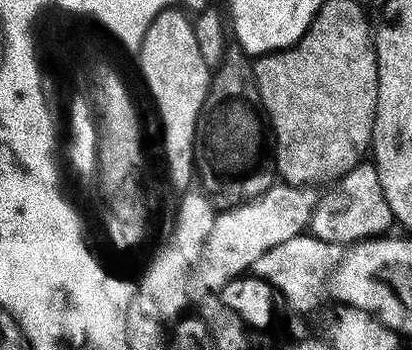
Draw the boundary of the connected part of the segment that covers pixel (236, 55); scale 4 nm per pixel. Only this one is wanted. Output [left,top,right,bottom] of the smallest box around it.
[196,40,278,204]

